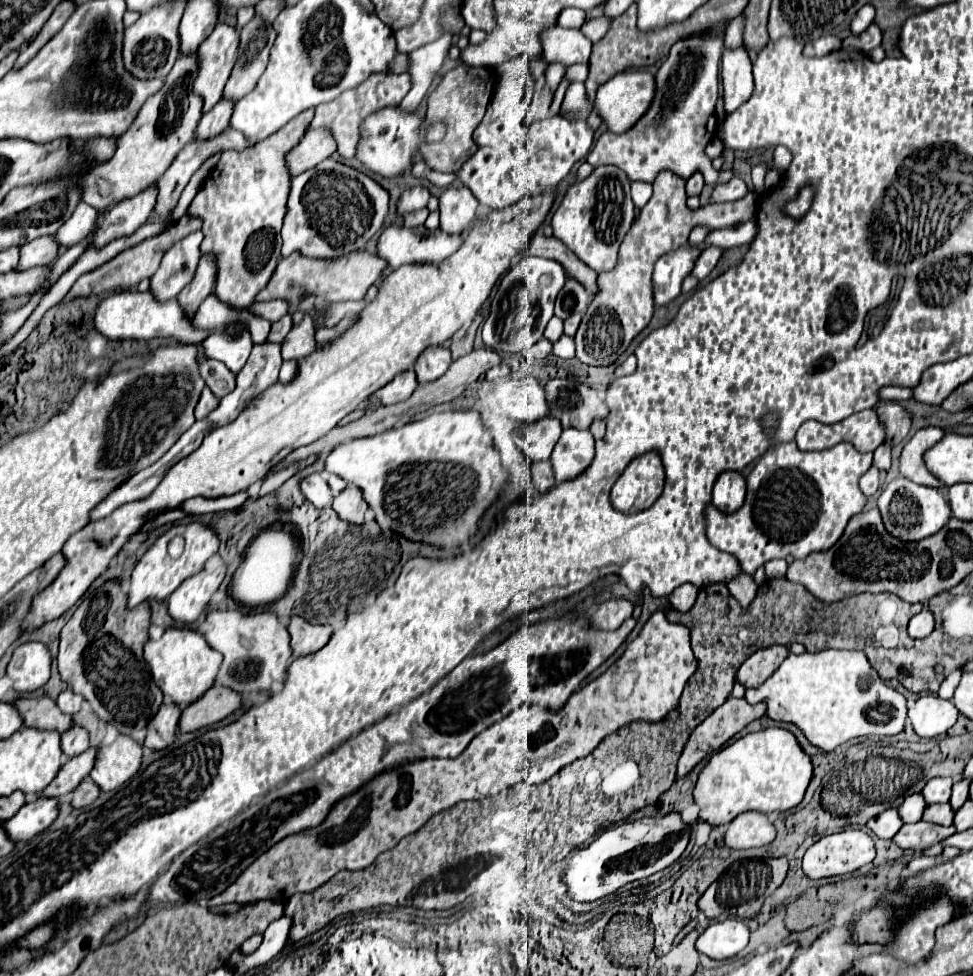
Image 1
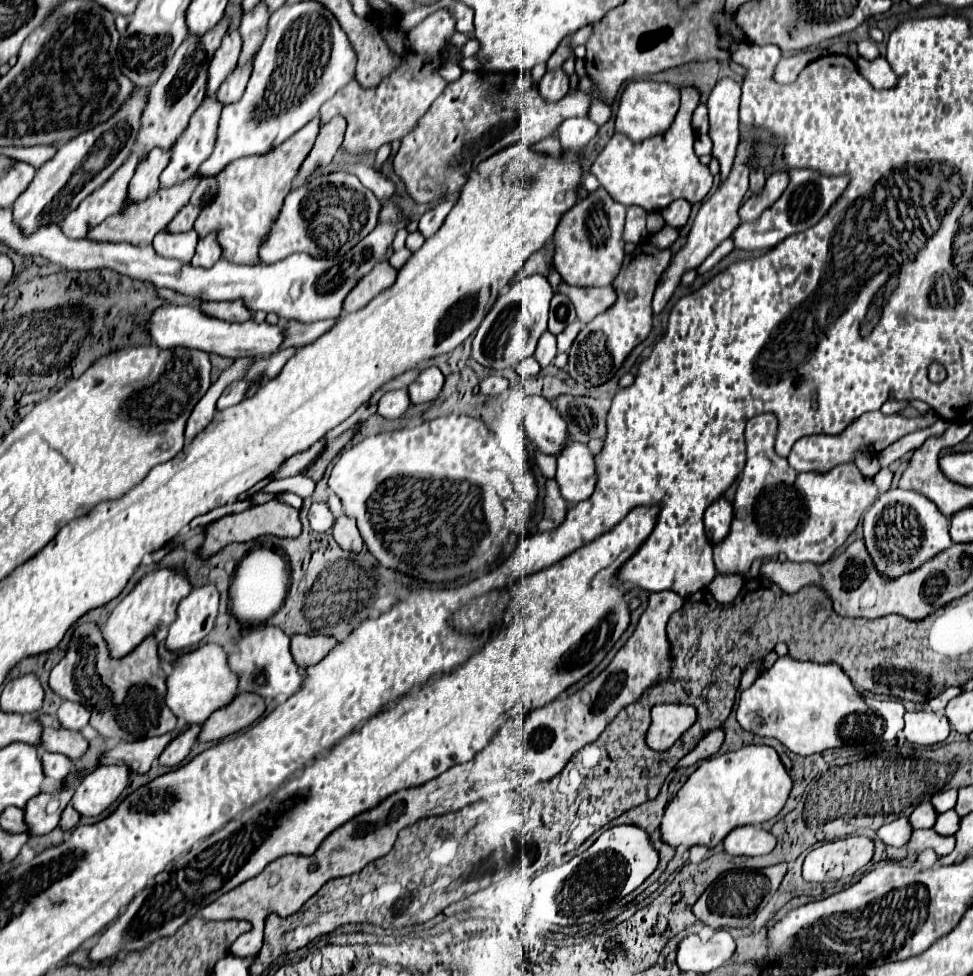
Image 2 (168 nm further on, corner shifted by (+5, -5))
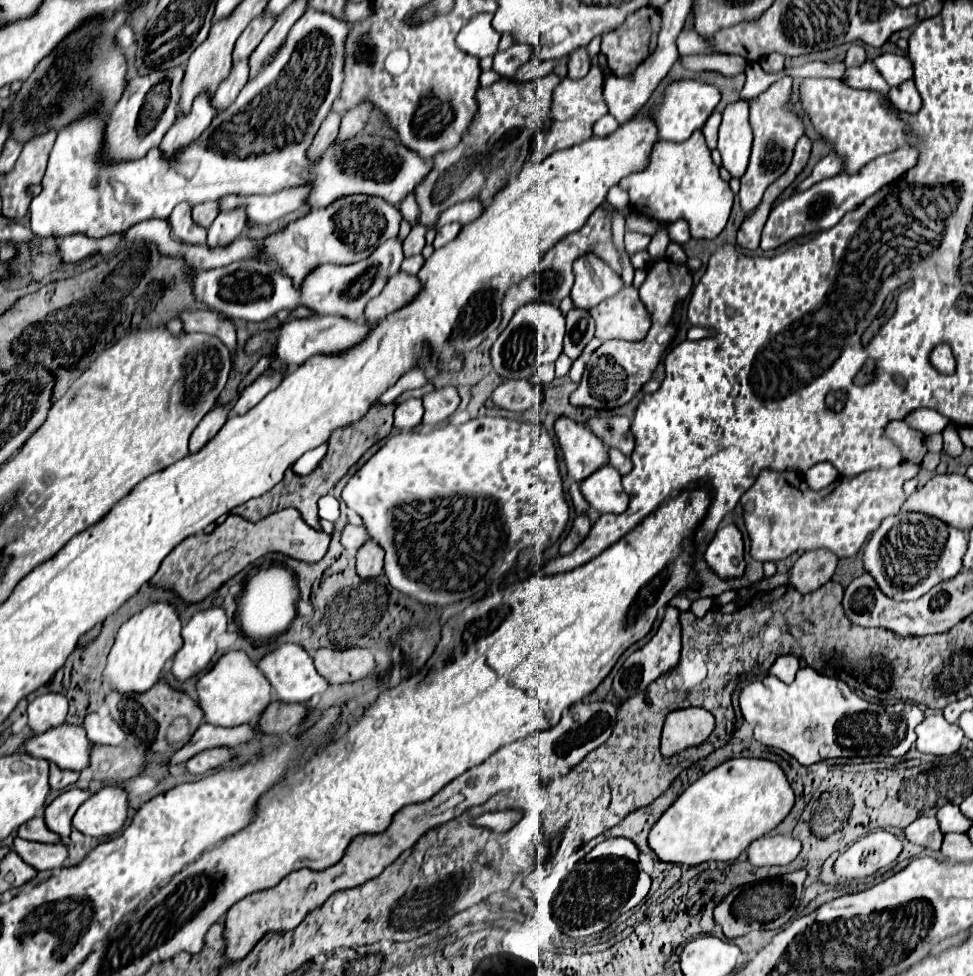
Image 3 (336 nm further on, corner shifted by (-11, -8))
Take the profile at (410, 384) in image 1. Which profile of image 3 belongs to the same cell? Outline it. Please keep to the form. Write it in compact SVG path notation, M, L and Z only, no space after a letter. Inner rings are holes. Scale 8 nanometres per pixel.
M406 399L404 403L400 403L396 407L394 413L394 427L396 429L414 429L416 425L420 425L424 415L424 407L422 407L422 399Z

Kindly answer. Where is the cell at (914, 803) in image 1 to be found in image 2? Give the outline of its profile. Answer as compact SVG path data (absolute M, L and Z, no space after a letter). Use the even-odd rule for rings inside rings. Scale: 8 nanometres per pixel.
M924 800L922 804L918 804L918 808L910 814L912 828L934 828L936 818L938 818L938 812L934 810L930 800Z

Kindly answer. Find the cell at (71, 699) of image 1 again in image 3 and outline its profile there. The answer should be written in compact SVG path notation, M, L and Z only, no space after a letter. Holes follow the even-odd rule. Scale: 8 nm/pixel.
M88 713L84 717L84 729L86 735L92 743L100 743L100 745L120 745L124 741L124 731L118 727L118 723L114 723L114 719L110 715L104 713Z

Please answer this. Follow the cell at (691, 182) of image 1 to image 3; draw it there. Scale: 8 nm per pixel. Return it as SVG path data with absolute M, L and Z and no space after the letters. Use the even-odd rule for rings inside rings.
M676 221L670 225L670 239L676 243L688 243L692 239L690 229L688 229L688 221Z

